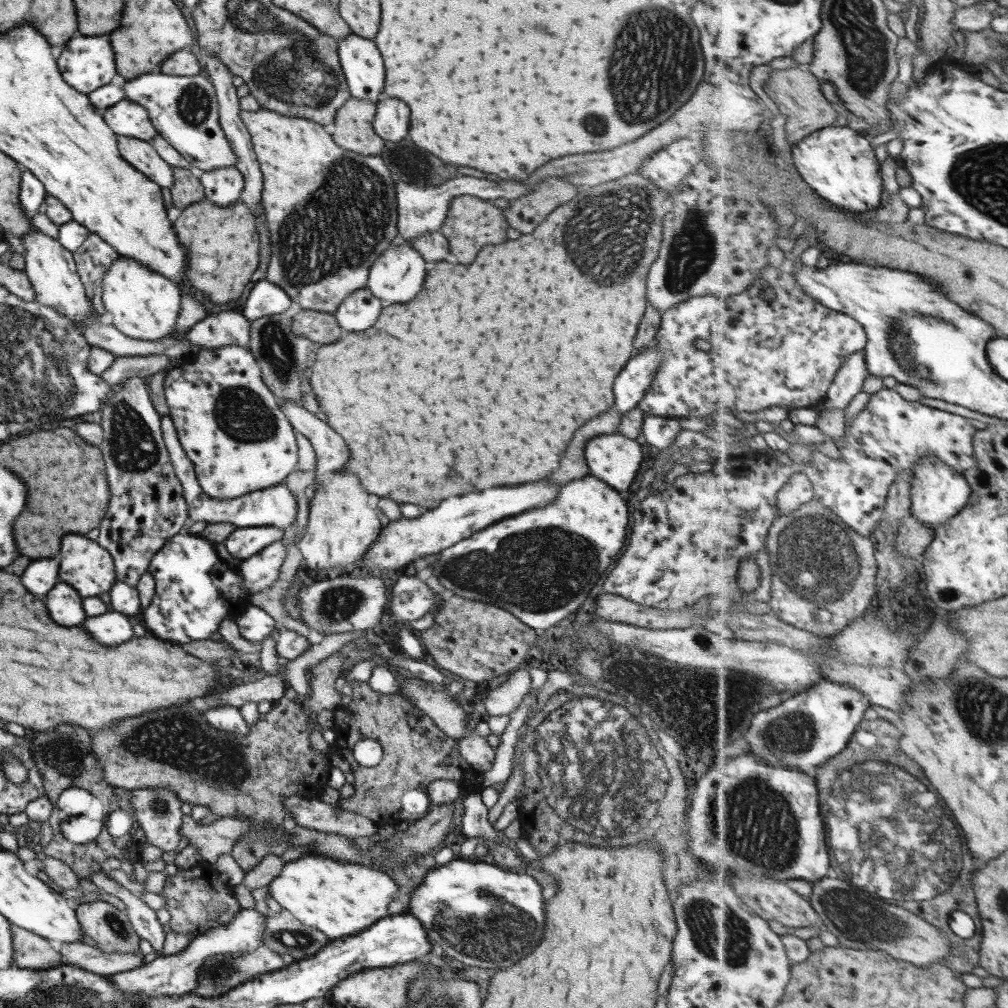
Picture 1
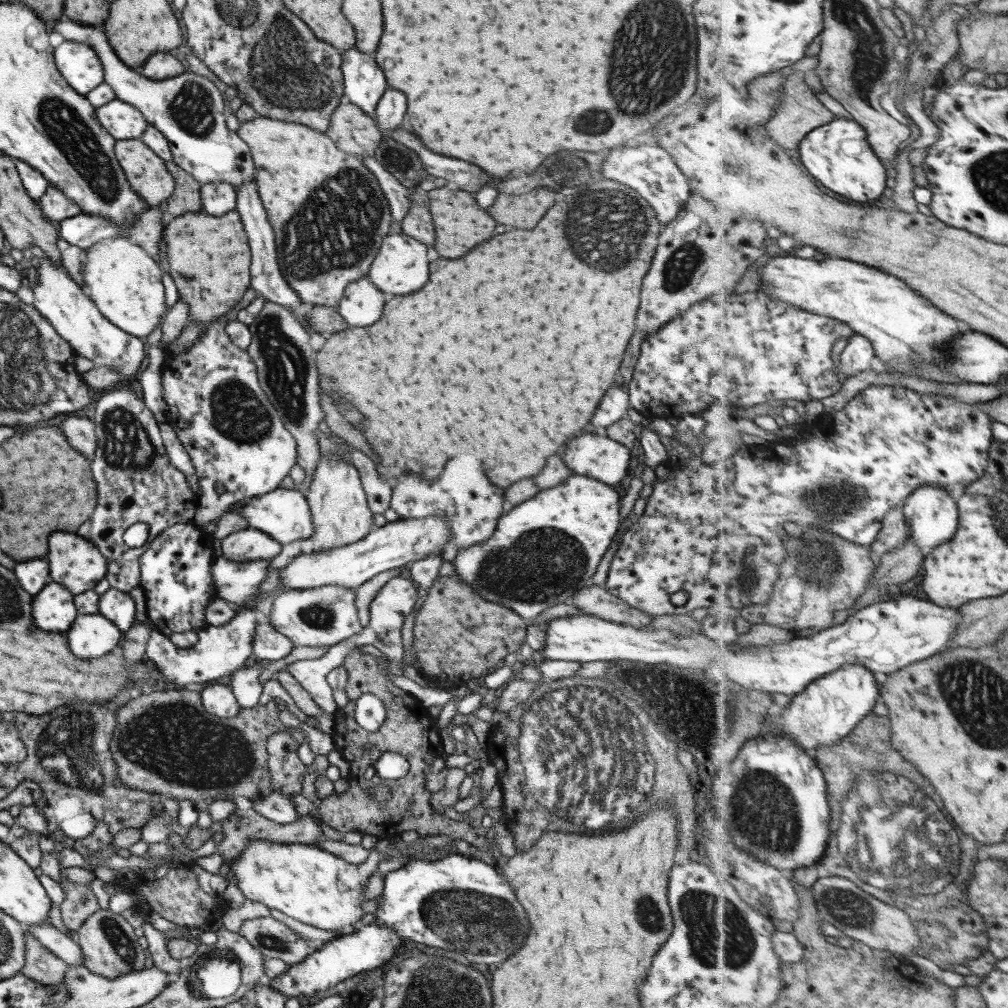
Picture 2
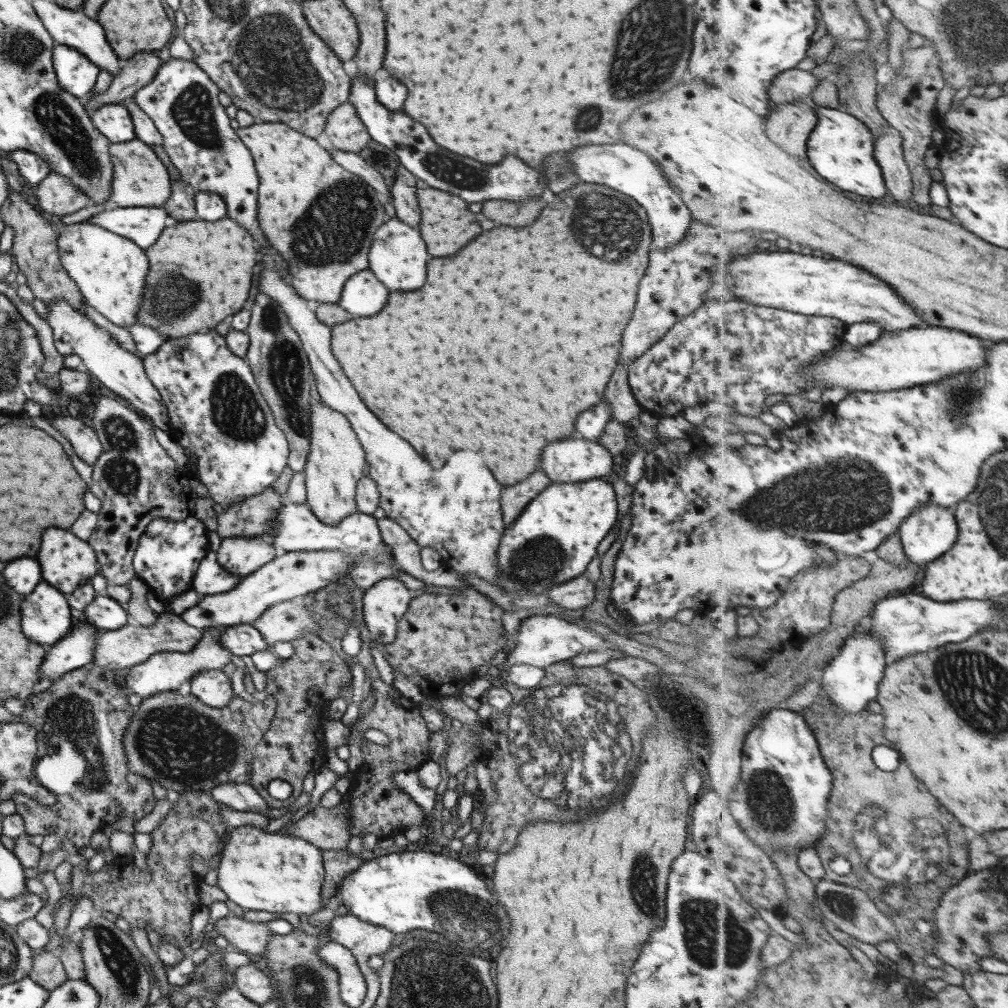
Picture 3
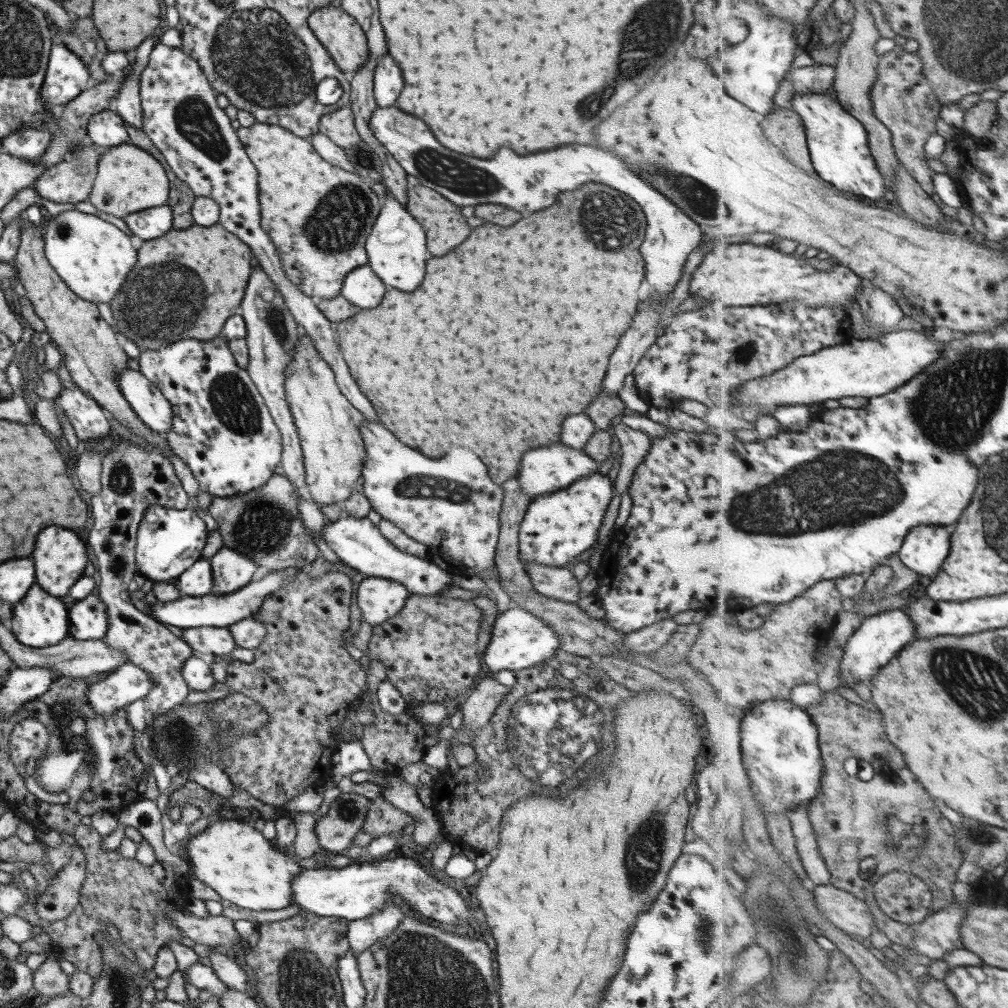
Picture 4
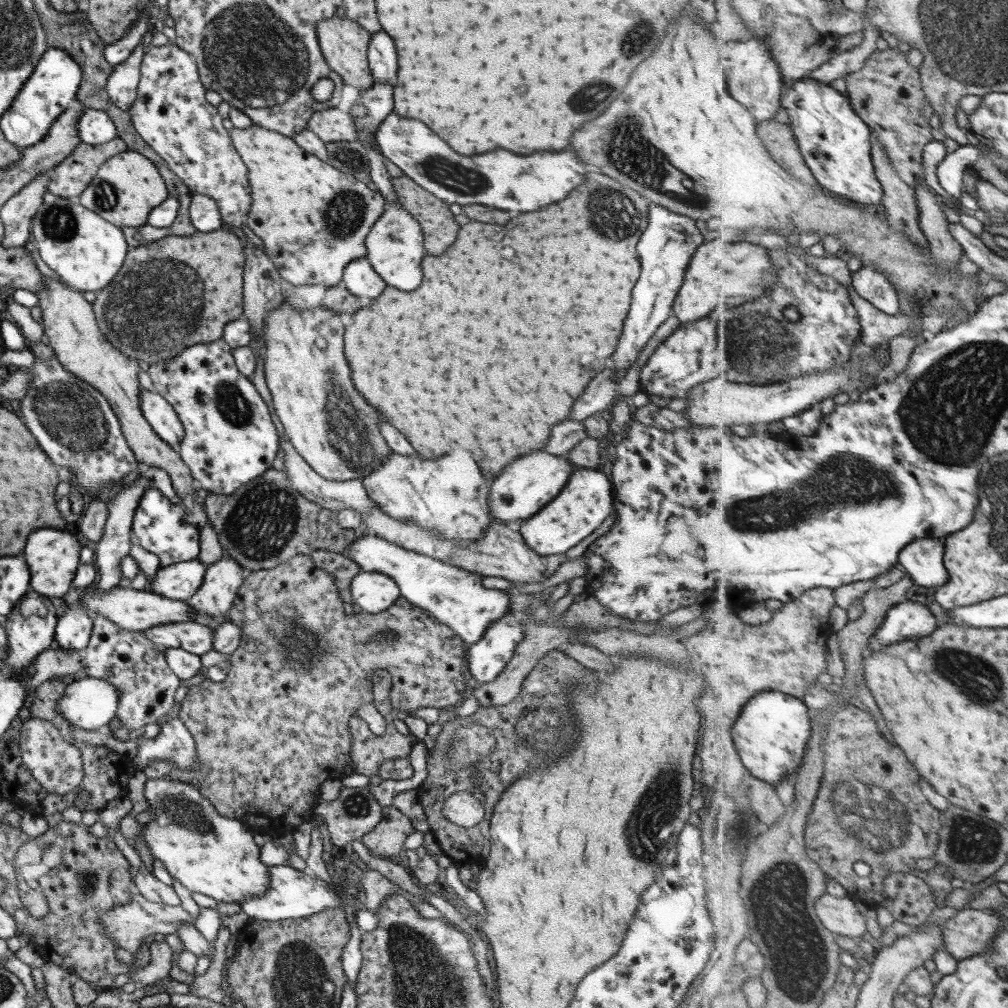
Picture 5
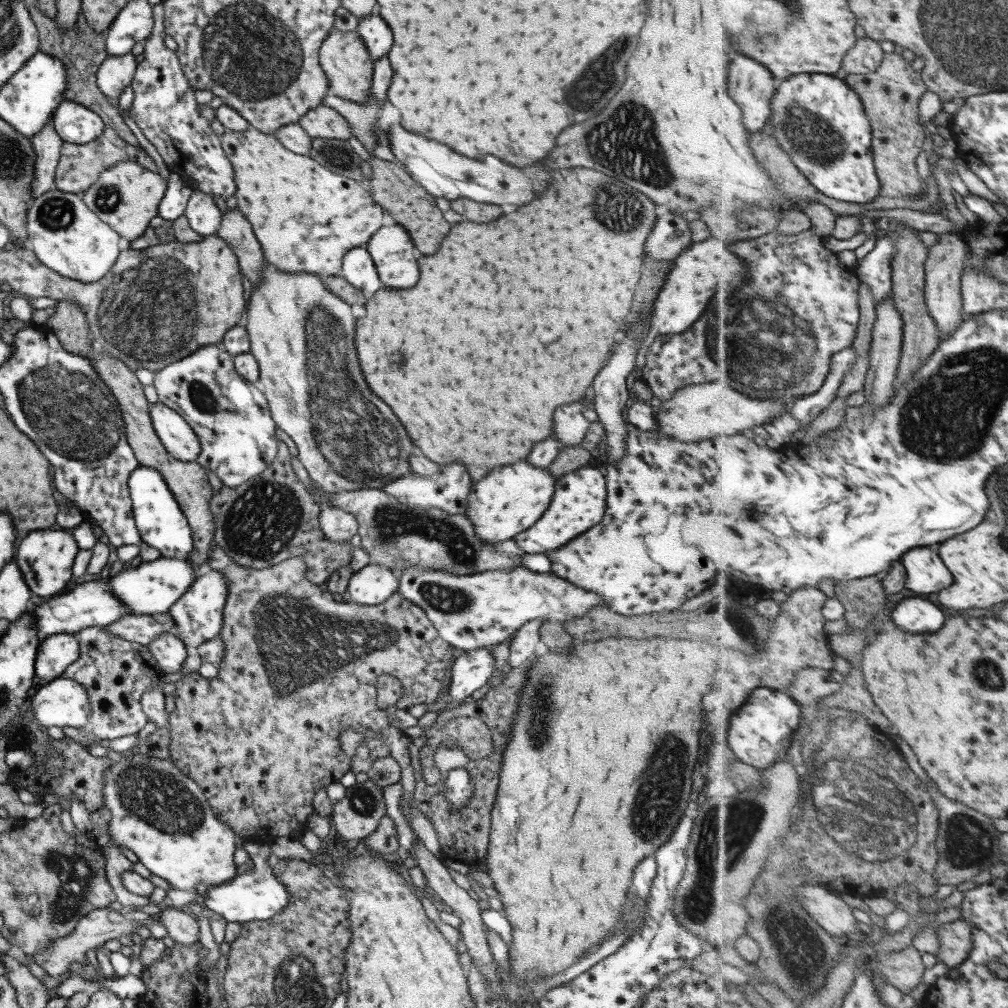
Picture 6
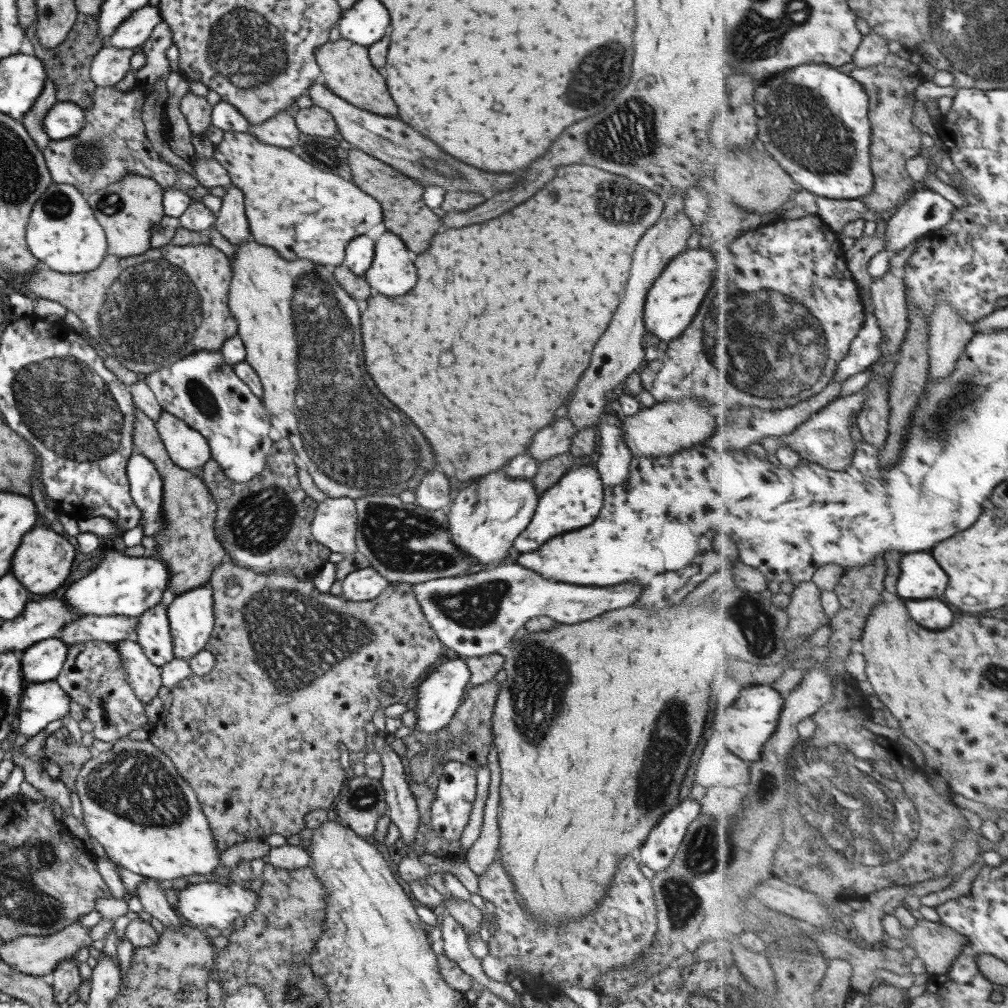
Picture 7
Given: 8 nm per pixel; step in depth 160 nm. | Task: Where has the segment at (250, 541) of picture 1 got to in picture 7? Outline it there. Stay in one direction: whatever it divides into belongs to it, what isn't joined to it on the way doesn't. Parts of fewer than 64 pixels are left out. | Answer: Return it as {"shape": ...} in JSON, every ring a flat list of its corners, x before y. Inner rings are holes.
{"shape":[[209,582,184,594,176,595,176,598,167,606,173,651,176,657,189,660,207,648,215,623,213,608,213,588]]}

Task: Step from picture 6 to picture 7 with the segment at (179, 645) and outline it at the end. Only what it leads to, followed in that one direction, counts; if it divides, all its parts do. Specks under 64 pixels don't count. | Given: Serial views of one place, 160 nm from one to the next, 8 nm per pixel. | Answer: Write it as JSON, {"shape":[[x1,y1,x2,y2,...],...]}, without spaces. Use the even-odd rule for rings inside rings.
{"shape":[[158,604,138,617,134,640,156,666,164,666,175,656,167,606]]}

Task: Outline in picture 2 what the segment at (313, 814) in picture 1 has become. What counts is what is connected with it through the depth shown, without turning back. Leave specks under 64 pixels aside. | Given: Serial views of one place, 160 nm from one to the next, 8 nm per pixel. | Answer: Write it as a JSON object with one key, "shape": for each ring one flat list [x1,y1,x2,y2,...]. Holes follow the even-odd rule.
{"shape":[[277,792,253,800,253,809,264,818,278,824,290,824,301,815,296,812,294,796,284,796]]}

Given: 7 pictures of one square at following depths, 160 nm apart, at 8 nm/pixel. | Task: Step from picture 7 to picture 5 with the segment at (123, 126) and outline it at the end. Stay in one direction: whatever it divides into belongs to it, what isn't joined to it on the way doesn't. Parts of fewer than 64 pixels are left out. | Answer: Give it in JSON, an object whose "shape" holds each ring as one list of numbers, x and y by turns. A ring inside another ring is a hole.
{"shape":[[120,138,95,146,80,141,61,163,50,170,47,192,68,199,80,196,107,158,127,150,128,145]]}

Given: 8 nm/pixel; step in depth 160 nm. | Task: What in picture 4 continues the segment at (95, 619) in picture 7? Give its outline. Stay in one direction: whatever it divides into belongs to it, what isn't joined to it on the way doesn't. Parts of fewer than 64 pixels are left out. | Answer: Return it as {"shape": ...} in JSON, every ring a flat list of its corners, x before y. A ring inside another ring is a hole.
{"shape":[[203,626,183,629,183,641,189,644,191,650,202,654,225,655,236,647,231,632,227,627]]}

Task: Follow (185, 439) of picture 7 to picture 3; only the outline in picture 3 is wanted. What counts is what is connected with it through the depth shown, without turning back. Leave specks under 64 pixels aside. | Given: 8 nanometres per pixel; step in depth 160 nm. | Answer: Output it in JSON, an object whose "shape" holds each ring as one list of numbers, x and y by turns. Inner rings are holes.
{"shape":[[55,298,46,304,47,322,53,330,54,344,57,351,64,355,77,354,86,366,86,371,96,376,105,386,105,391,112,392,130,402,134,409,148,419,154,427,163,431,170,429,167,406,162,400,159,390,150,382,145,373,142,356,134,355,120,347,107,331,98,327,91,319,80,314,63,298]]}

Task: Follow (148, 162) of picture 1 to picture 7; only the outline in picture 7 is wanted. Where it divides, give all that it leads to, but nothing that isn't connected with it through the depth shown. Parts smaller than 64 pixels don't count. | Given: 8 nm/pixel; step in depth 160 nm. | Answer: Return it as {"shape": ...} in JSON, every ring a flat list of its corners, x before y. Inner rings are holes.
{"shape":[[129,174,114,184,109,184,86,196,94,217,104,229,107,254,126,258,144,254,151,247,151,229,162,221,164,189,152,178]]}

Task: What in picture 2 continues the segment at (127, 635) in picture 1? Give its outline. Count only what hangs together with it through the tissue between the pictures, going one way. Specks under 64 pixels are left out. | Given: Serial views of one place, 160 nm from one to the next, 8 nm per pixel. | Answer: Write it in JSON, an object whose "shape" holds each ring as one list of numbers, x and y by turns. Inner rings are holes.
{"shape":[[100,613,79,614,72,628,66,632,68,646,78,658,94,660,115,651,121,636,124,635,116,625]]}

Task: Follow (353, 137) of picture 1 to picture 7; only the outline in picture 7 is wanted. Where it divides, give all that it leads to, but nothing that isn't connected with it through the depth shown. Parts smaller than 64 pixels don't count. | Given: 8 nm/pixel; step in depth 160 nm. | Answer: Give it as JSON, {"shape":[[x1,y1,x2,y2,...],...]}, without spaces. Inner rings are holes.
{"shape":[[319,106,302,107,293,113,293,117,302,134,330,138,338,133,332,115]]}

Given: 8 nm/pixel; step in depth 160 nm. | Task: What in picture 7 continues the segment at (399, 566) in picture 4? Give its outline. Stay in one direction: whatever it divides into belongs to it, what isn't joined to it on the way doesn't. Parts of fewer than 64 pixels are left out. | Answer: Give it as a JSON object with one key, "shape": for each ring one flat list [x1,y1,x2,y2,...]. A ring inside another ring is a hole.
{"shape":[[517,563,498,565,488,571,462,574,458,577,437,578,428,582,412,585,421,612,424,613,430,627,435,630,440,642,452,655,467,658,504,652,514,635,524,628,530,618,549,616,560,624,576,624,600,616,602,612,616,610,635,604,641,595,643,586,638,583,624,583,622,586,580,586,567,582,558,582,544,578,541,574]]}

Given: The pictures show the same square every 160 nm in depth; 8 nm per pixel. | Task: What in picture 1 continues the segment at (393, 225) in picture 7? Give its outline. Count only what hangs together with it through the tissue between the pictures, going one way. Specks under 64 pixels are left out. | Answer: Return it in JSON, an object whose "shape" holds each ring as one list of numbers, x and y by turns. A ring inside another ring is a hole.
{"shape":[[456,196,450,202,448,214,441,224,442,230,439,230,450,244,450,252,456,256,456,260,460,264,470,264,476,258,476,252,480,252,480,248,484,244,490,242,504,242,506,240,507,220,503,214,503,210,497,208,492,200,482,200,475,196]]}

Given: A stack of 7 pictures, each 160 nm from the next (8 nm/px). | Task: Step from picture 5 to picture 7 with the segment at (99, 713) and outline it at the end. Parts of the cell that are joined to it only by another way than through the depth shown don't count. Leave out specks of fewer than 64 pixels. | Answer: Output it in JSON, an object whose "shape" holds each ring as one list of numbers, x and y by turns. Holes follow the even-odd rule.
{"shape":[[55,680,29,684,22,694,22,700,20,700,18,711,20,723,17,734,30,738,38,732,42,732,50,722,61,719,62,716,70,712,70,703,70,696]]}

